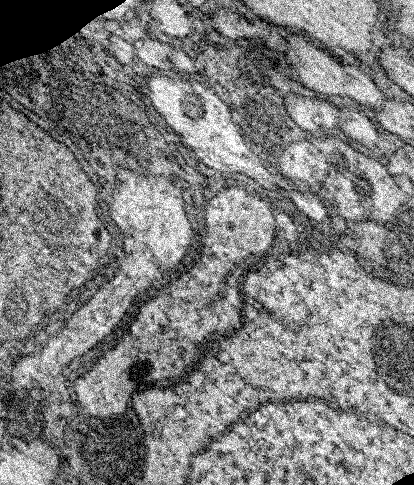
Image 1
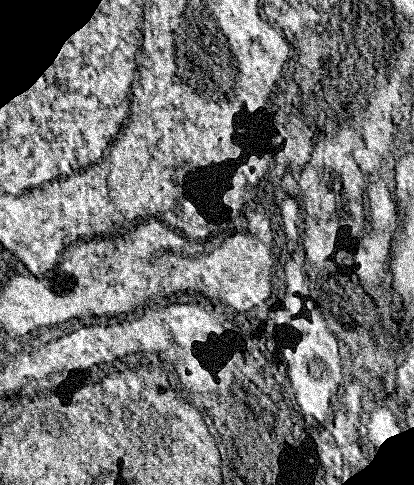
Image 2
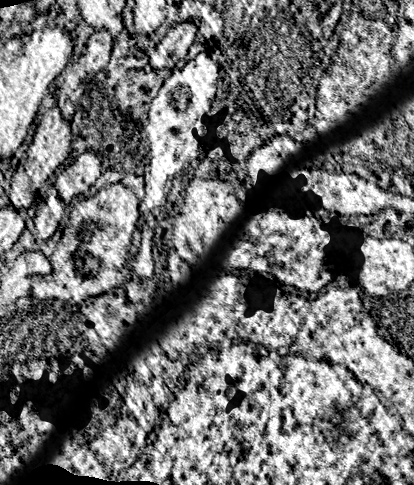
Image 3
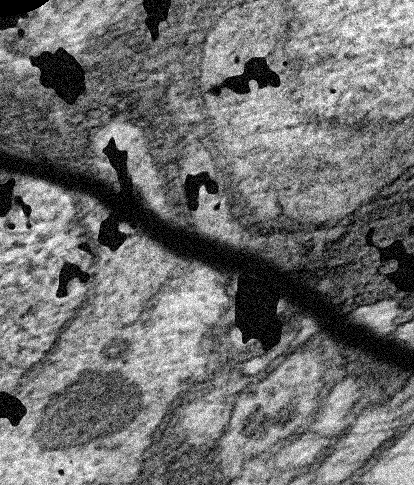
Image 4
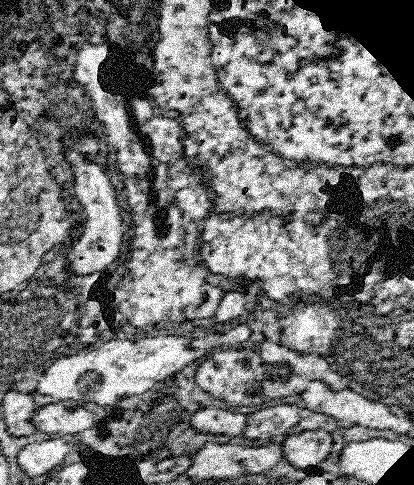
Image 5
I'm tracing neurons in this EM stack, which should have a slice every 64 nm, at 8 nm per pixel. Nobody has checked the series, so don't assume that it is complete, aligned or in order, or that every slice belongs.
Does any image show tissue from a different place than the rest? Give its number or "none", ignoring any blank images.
none

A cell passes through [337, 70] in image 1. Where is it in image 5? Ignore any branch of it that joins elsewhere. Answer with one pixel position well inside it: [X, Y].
[230, 461]

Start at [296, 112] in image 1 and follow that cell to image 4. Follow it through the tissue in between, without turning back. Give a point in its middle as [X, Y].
[331, 414]

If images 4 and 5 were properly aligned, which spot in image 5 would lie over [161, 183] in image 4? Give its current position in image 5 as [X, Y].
[102, 132]

